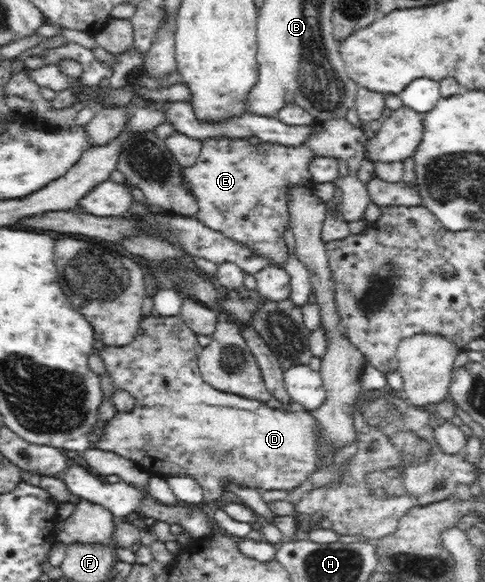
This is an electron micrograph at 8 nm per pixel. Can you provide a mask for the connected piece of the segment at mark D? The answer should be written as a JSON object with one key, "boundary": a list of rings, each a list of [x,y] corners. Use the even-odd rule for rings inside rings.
{"boundary":[[[180,315],[176,316],[160,316],[160,317],[148,317],[141,321],[139,326],[139,333],[134,337],[132,343],[126,344],[122,347],[106,346],[100,350],[100,357],[104,359],[106,363],[106,371],[110,374],[110,377],[114,380],[114,385],[117,389],[122,391],[128,391],[128,393],[134,393],[134,399],[136,399],[136,407],[132,413],[118,413],[116,412],[111,418],[106,421],[108,425],[104,425],[104,433],[100,437],[100,441],[96,443],[98,448],[104,451],[111,451],[122,457],[128,457],[134,463],[138,463],[140,467],[144,467],[146,471],[152,471],[152,473],[158,473],[158,475],[164,475],[164,477],[174,477],[174,475],[182,475],[187,473],[191,475],[200,484],[203,490],[203,498],[206,501],[216,501],[222,497],[222,489],[224,485],[228,485],[229,481],[234,481],[242,487],[256,487],[256,489],[282,489],[290,491],[302,485],[305,481],[308,481],[308,477],[312,473],[326,469],[330,465],[333,465],[336,453],[340,447],[327,444],[324,446],[324,442],[320,440],[320,426],[317,424],[317,419],[303,409],[275,409],[267,406],[265,402],[261,402],[255,399],[246,398],[246,396],[239,396],[230,392],[223,392],[214,389],[210,384],[203,380],[203,377],[199,373],[198,359],[203,351],[203,347],[197,340],[197,335],[194,334],[186,325],[185,320]]]}

